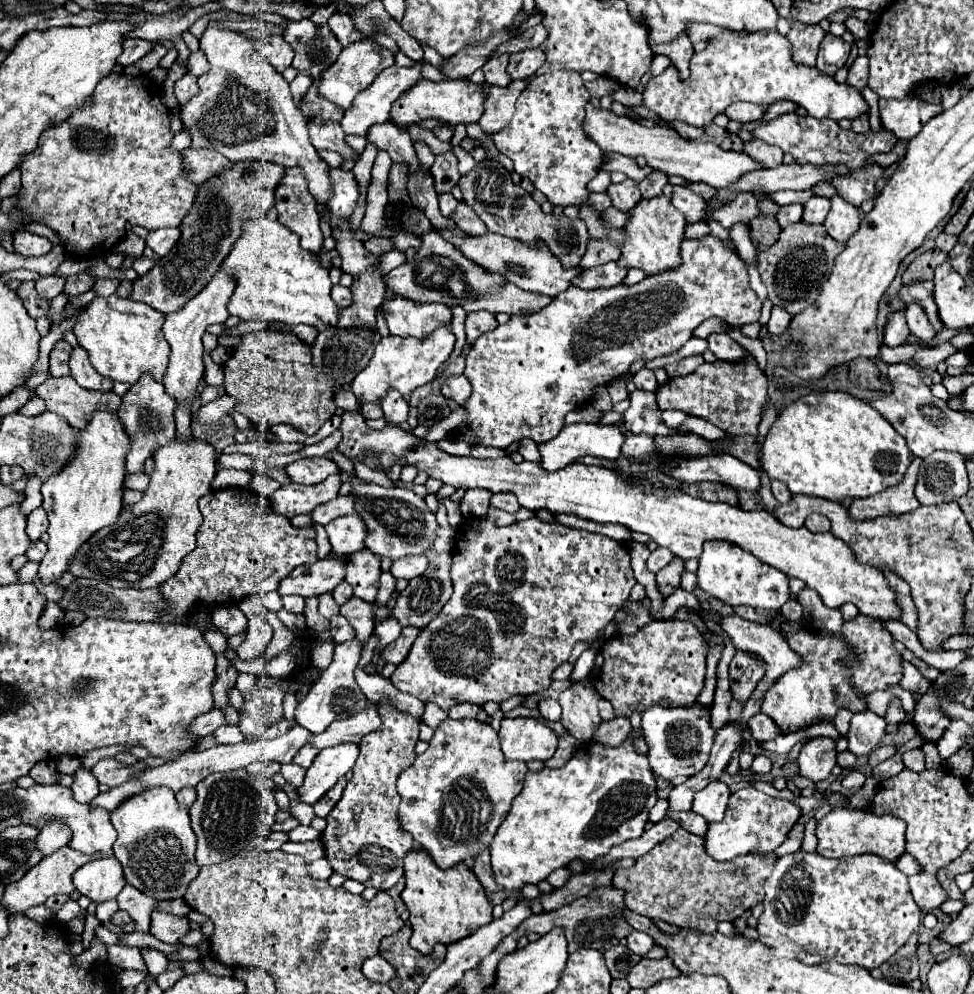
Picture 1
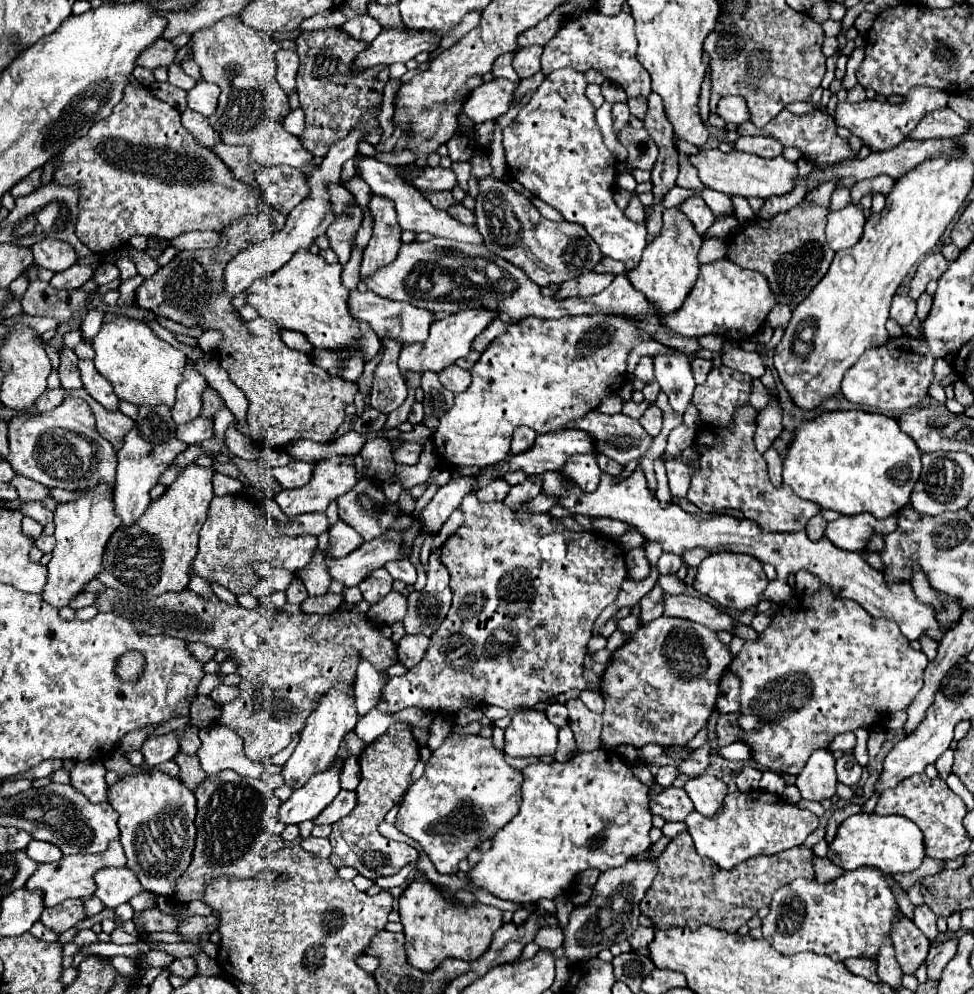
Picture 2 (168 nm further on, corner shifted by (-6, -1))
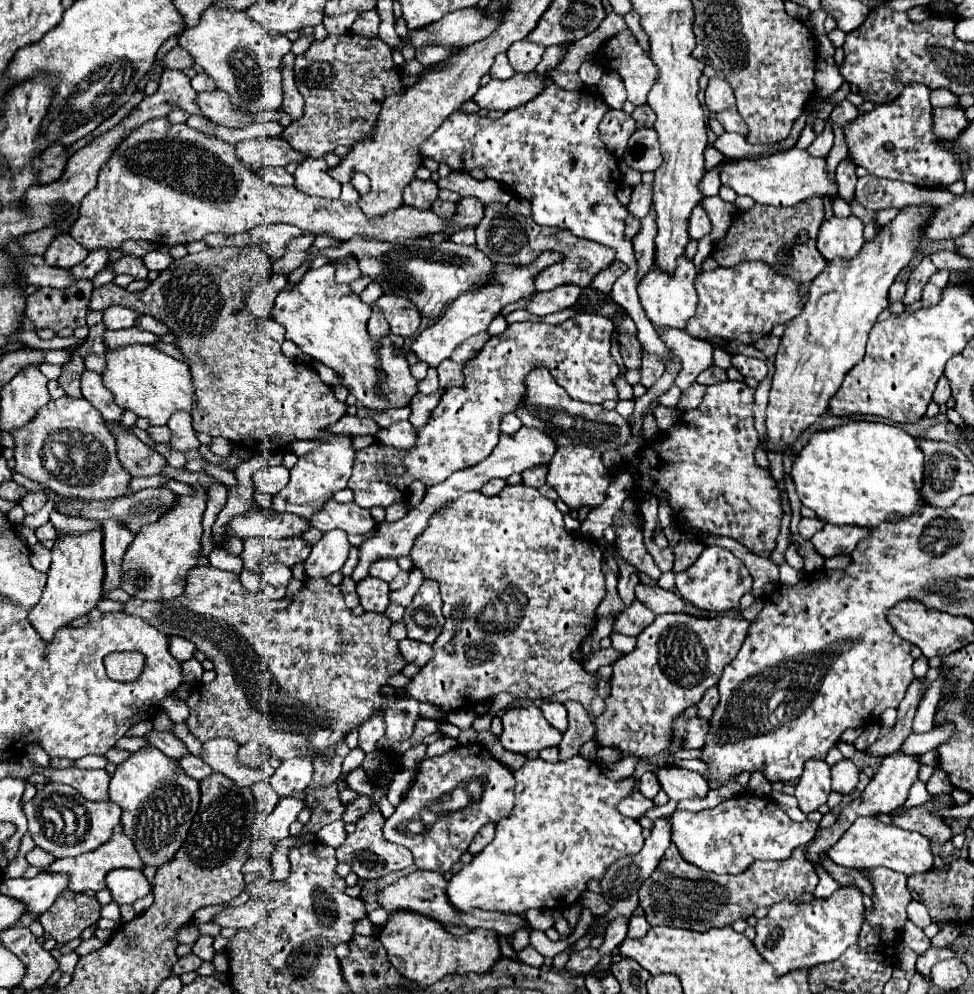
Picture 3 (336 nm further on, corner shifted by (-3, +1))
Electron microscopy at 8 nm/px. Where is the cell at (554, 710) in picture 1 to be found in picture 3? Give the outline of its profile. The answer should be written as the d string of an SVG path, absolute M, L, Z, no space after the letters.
M542 703L540 705L544 717L560 731L564 733L568 729L568 717L566 717L566 709L562 703Z

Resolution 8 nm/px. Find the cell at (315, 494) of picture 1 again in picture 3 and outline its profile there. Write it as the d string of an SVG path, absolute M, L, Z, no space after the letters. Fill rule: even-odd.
M336 437L332 441L324 441L318 449L306 453L304 457L298 459L298 463L290 469L290 481L288 485L274 495L274 505L272 509L276 511L288 511L294 513L302 519L310 519L312 513L316 513L316 509L320 509L320 505L324 505L324 501L332 499L332 495L340 489L346 489L346 483L352 475L352 465L354 465L354 447L352 447L352 439L348 437ZM314 455L326 455L324 463L316 463Z

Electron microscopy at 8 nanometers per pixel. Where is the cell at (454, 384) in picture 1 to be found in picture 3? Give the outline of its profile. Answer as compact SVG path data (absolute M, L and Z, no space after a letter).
M444 359L438 365L438 377L440 377L440 387L448 389L448 387L460 387L464 383L464 375L462 375L462 365L450 359Z

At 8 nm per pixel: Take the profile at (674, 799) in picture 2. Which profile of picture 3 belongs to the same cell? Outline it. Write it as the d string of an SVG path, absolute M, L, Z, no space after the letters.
M632 791L628 797L624 797L624 799L616 805L616 809L618 809L622 815L634 817L634 819L640 819L640 817L642 817L648 809L652 809L652 807L654 807L654 803L648 801L646 797L640 797L638 791Z

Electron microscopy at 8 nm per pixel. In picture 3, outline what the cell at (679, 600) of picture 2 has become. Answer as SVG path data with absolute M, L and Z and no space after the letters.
M636 585L636 599L644 603L654 615L662 613L682 613L686 603L680 601L680 597L672 591L660 589L658 585Z

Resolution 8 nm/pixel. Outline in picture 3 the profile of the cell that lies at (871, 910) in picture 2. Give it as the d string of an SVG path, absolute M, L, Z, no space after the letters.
M842 887L828 899L810 903L776 903L770 907L768 917L758 919L754 947L782 977L794 969L808 969L838 959L848 947L856 945L862 919L862 893L856 887Z

